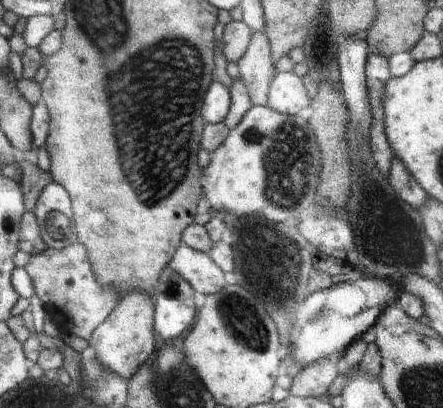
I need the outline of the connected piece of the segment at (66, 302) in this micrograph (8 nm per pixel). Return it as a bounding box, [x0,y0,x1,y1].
[23,242,122,341]

